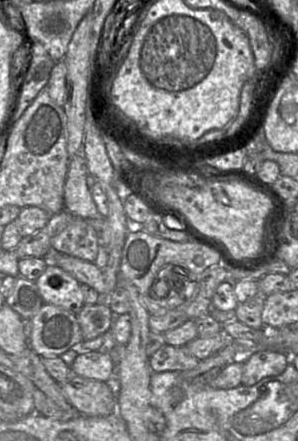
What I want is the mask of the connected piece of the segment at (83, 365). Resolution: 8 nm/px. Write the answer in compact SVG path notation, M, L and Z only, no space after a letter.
M93 350L79 354L72 363L71 370L83 378L111 382L116 365L105 350Z

